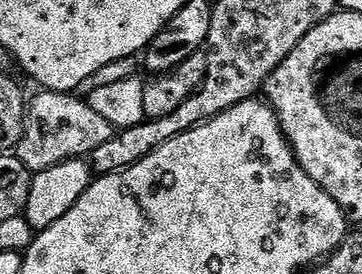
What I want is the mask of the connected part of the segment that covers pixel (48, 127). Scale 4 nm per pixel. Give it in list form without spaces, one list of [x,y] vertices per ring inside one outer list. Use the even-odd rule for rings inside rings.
[[[46,89],[38,93],[35,100],[27,103],[23,136],[17,148],[19,159],[32,173],[70,159],[90,157],[97,145],[105,145],[105,141],[114,137],[117,128],[97,114],[86,98],[78,99],[80,96],[75,93]]]

